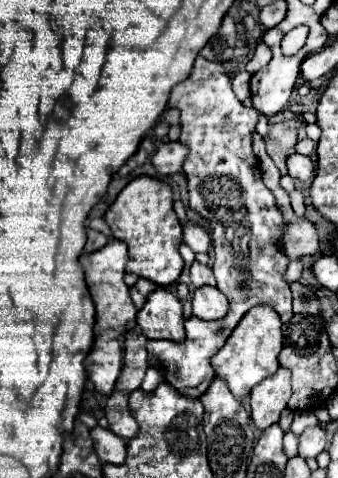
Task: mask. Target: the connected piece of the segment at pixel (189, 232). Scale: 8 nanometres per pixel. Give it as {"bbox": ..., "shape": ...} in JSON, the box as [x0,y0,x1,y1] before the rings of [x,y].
{"bbox":[184,223,210,253],"shape":[[[186,223],[184,225],[184,243],[194,251],[194,253],[208,253],[210,251],[210,235],[194,223]]]}

